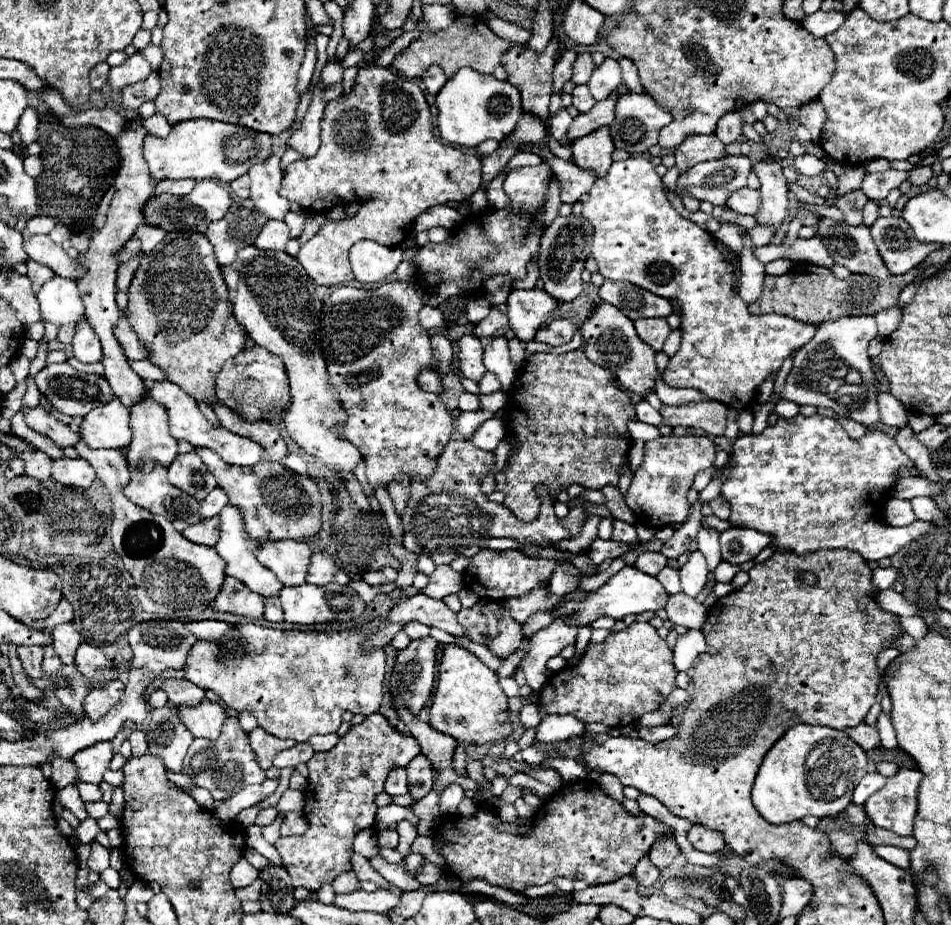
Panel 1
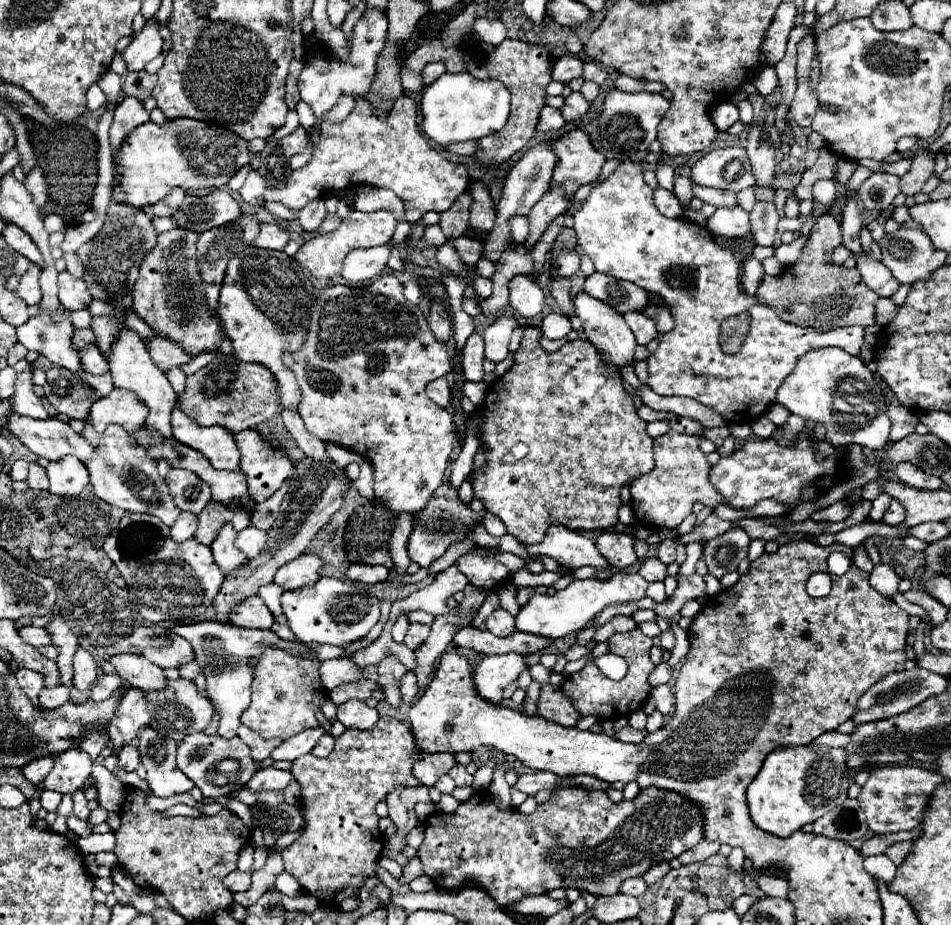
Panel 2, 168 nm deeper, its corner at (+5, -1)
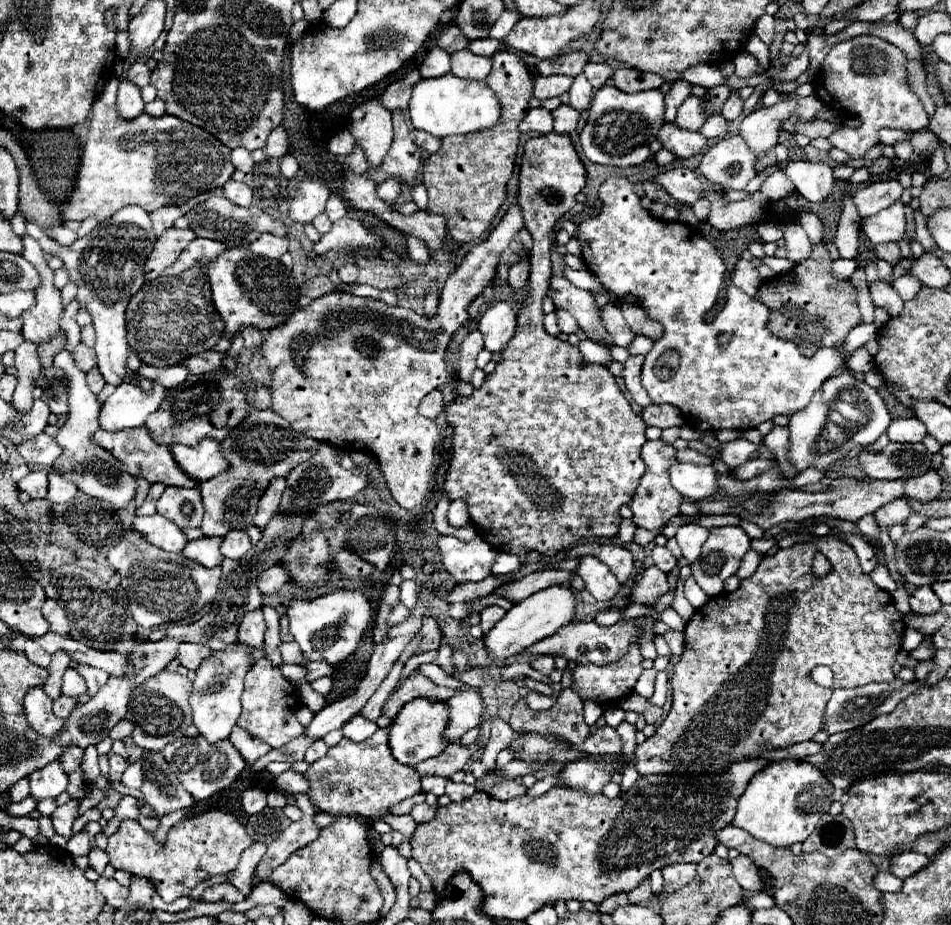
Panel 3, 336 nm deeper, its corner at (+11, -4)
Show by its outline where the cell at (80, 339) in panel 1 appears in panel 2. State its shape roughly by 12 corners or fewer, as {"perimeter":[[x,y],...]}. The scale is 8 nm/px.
{"perimeter":[[96,346],[82,352],[86,372],[100,376],[108,372],[108,360]]}

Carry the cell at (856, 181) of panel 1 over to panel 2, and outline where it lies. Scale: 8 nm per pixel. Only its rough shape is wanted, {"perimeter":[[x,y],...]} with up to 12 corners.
{"perimeter":[[858,166],[848,182],[848,190],[858,190],[858,186],[872,176],[870,168]]}

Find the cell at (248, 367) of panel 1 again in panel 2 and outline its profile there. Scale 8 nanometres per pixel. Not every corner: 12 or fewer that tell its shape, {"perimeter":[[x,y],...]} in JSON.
{"perimeter":[[214,358],[176,402],[198,426],[230,432],[272,418],[268,368]]}

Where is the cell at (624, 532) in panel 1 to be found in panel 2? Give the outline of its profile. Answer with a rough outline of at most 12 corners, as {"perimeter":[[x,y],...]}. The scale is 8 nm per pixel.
{"perimeter":[[602,532],[596,548],[618,570],[638,560],[634,538]]}

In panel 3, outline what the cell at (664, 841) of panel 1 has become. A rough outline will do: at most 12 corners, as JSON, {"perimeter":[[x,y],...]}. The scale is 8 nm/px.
{"perimeter":[[650,879],[628,893],[630,903],[644,903],[652,897]]}

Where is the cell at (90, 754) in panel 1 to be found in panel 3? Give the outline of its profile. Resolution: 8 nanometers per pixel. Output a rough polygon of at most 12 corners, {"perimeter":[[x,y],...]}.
{"perimeter":[[52,761],[30,775],[38,801],[66,791],[68,773]]}

